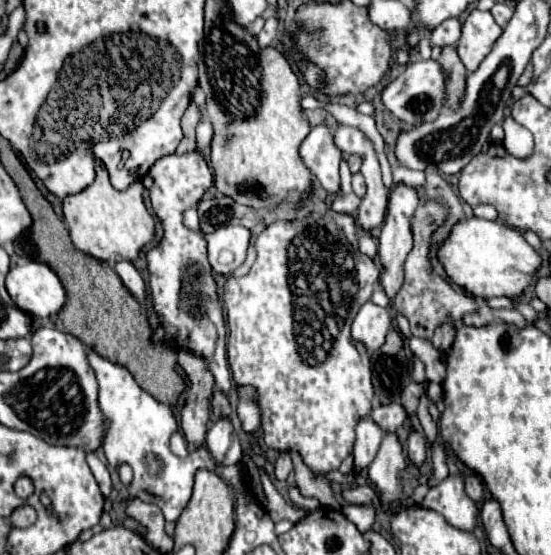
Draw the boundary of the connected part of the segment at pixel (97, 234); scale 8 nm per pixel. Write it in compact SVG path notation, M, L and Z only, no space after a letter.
M96 160L94 182L82 192L66 196L62 202L63 217L66 228L70 230L72 244L98 260L136 260L144 244L154 238L154 218L144 206L142 192L142 182L130 184L124 192L116 190L108 180L108 172L102 162Z

